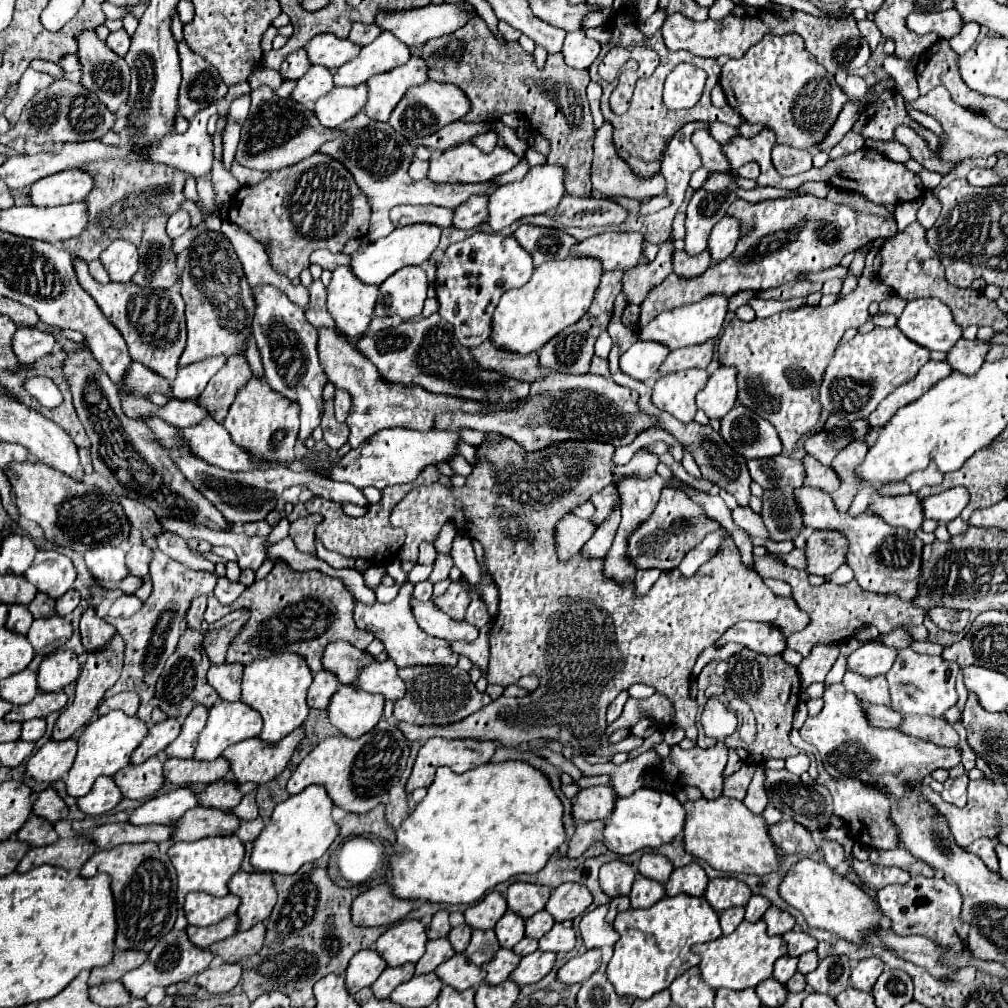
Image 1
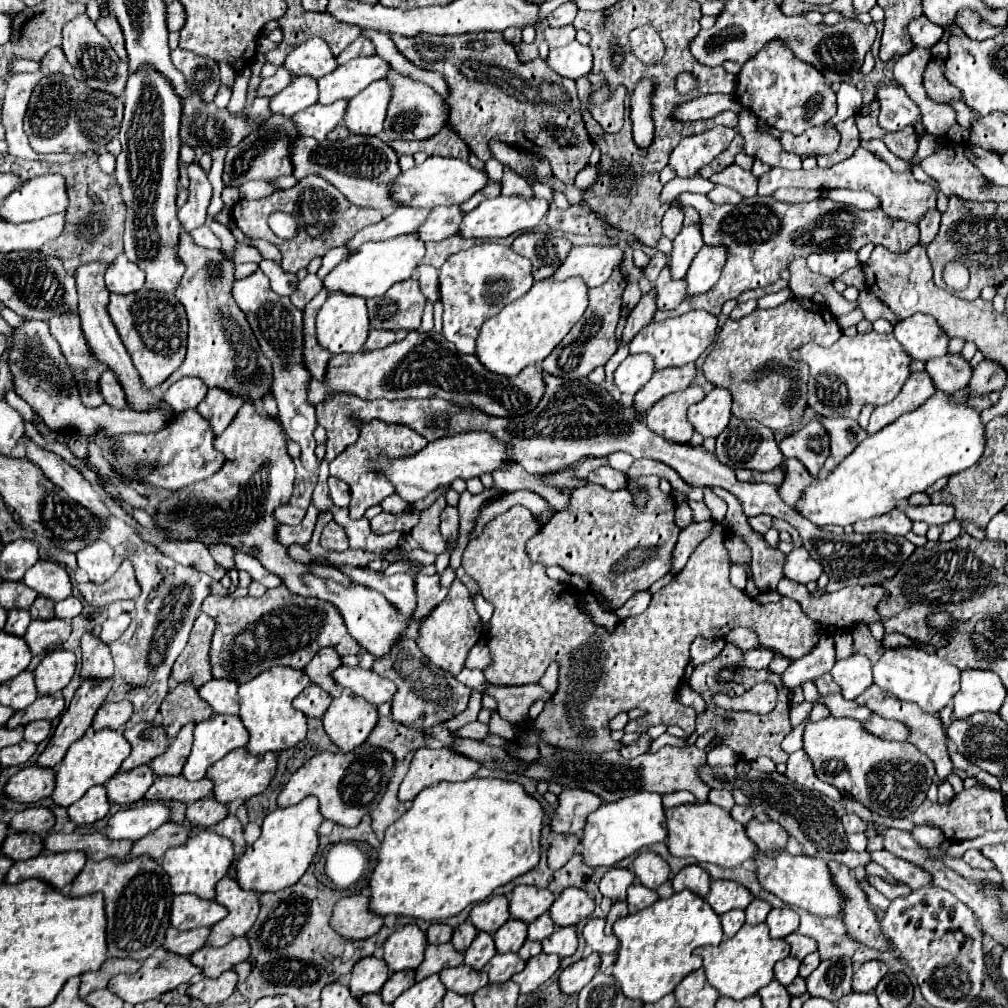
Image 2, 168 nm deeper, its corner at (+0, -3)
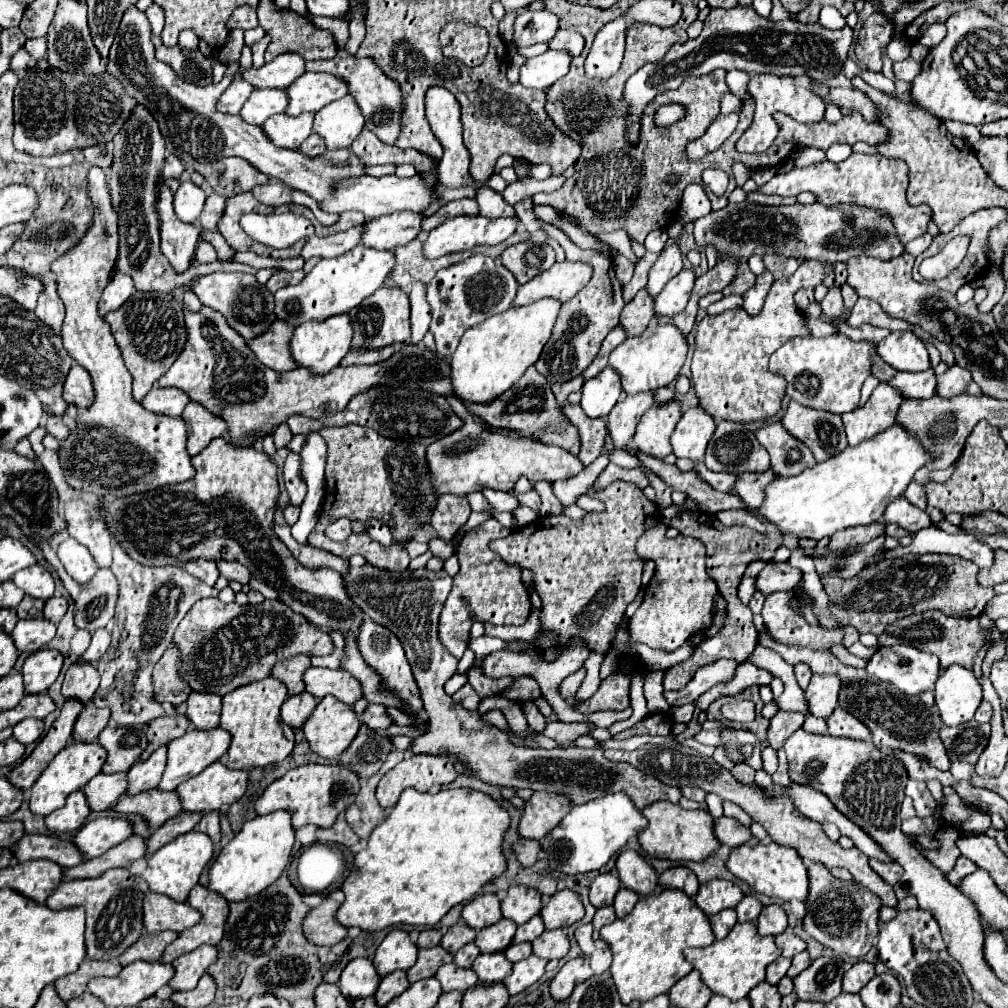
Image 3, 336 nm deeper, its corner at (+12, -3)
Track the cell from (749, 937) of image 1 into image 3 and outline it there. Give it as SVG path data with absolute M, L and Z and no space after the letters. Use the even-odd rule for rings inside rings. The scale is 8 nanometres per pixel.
M754 922L736 924L724 940L716 940L706 948L686 948L686 960L700 972L702 982L714 992L730 1000L744 998L756 984L766 978L766 966L774 962L782 952L774 944L774 936L760 936Z

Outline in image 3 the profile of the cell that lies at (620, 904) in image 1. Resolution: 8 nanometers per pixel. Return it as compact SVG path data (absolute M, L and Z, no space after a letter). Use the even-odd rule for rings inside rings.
M604 906L604 908L598 908L598 910L596 910L596 916L594 916L592 924L594 924L596 932L598 932L598 930L600 930L604 924L612 924L614 920L616 920L614 908L612 908L612 906Z

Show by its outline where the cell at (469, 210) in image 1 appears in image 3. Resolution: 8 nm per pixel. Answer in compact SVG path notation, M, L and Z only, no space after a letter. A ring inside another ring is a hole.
M394 212L390 216L366 220L362 244L376 250L394 250L398 246L404 246L418 238L422 232L422 220L424 214L418 212Z

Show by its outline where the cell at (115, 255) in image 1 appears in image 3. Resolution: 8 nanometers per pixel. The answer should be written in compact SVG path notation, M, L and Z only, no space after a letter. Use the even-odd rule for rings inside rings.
M114 272L112 274L112 280L108 280L102 296L100 296L100 314L104 316L106 312L110 310L118 310L120 304L124 304L134 292L134 284L132 284L132 278L130 276L124 276L122 272Z

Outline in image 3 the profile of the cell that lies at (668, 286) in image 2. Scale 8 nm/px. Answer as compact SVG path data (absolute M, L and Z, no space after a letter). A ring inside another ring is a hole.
M642 288L642 290L638 290L638 294L634 296L634 300L624 306L624 310L622 310L622 314L620 314L620 326L628 332L628 336L638 336L638 334L642 334L642 332L646 330L646 326L648 326L648 322L650 322L652 318L654 318L654 296L648 296L648 290Z

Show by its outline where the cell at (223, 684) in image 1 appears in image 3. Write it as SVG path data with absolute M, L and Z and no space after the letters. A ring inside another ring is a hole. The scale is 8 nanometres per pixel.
M192 692L186 700L186 714L194 728L216 728L220 722L222 698L208 692Z

